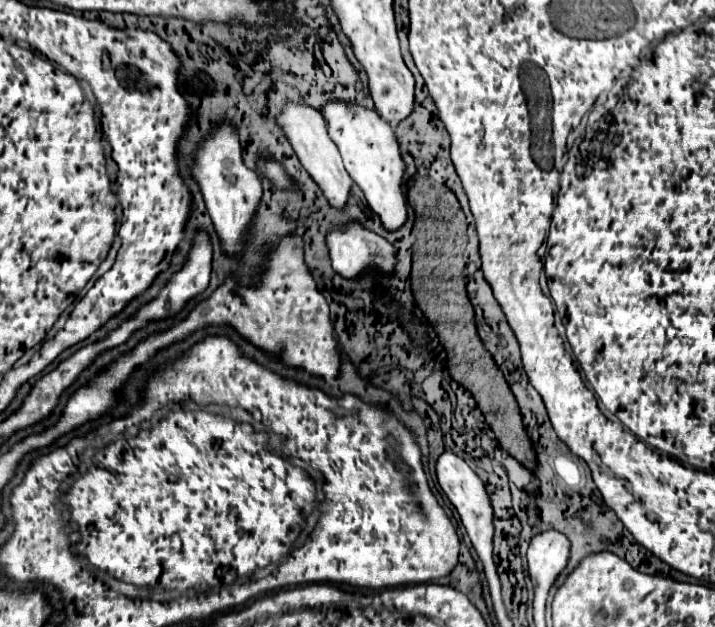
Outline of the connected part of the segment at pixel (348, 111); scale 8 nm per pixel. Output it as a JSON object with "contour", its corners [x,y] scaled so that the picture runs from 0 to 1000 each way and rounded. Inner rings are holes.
{"contour":[[[457,159],[449,179],[457,191],[463,223],[471,230],[488,281],[510,306],[513,325],[524,341],[530,341],[541,367],[555,367],[569,351],[569,322],[561,303],[566,262],[547,198],[538,195],[524,172],[485,159]]]}

